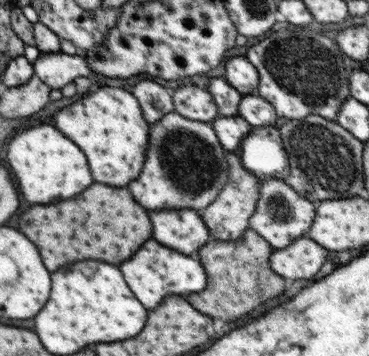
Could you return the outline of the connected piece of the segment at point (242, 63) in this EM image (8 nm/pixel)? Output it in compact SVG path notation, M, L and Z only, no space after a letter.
M234 56L226 63L225 79L243 96L257 94L259 74L246 56Z

